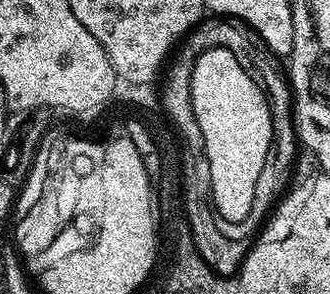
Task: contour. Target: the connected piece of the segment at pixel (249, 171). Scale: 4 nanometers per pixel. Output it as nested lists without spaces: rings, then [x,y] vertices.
[[[223,46],[205,51],[192,71],[193,111],[205,139],[205,163],[211,176],[211,203],[221,220],[237,223],[252,216],[257,179],[269,165],[273,127],[263,88]]]

